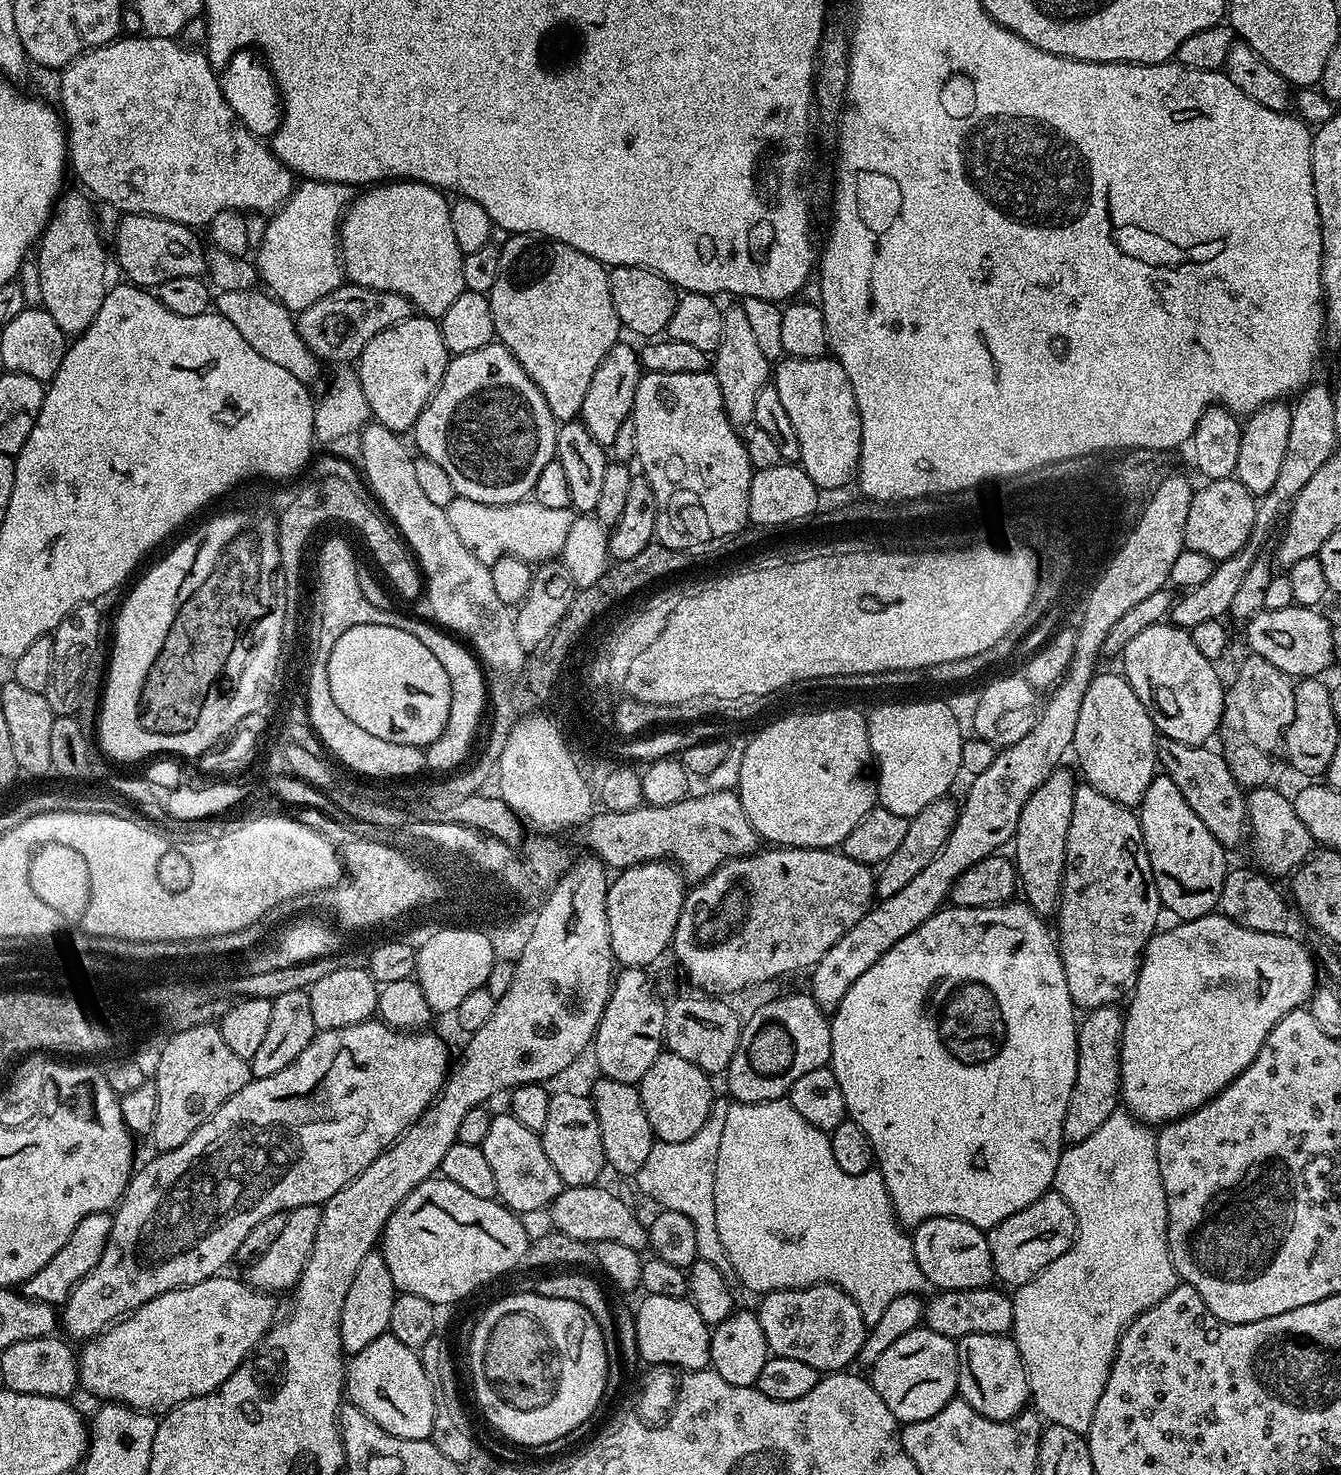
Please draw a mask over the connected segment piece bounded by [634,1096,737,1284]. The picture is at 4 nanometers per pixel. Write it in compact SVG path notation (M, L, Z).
M722 1096L712 1101L711 1114L694 1137L686 1142L662 1143L655 1141L646 1158L642 1170L636 1173L634 1182L650 1198L662 1203L666 1210L677 1210L690 1218L697 1235L698 1258L711 1262L728 1283L735 1283L736 1271L722 1246L718 1233L717 1207L714 1204L714 1186L716 1185L718 1149L722 1142L723 1127L726 1126L726 1114L731 1101Z

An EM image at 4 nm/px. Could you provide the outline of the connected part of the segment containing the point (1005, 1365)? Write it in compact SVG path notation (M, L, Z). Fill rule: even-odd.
M970 1334L961 1336L956 1340L956 1353L958 1354L956 1386L959 1399L965 1400L971 1408L978 1410L978 1414L991 1420L1013 1420L1018 1413L1025 1411L1030 1400L1027 1371L1024 1369L1023 1358L1020 1357L1018 1346L1011 1335Z

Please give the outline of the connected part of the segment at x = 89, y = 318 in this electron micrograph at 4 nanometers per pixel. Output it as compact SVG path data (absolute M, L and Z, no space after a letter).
M65 191L57 200L56 205L52 207L52 217L49 218L48 225L44 228L38 241L38 247L35 249L38 274L41 278L39 303L50 314L50 318L58 322L58 326L65 334L87 333L90 322L94 322L96 315L101 312L100 307L106 291L104 275L108 272L108 260L110 264L109 253L108 256L104 253L104 244L100 241L100 232L96 229L95 218L92 217L93 201L83 191L80 192Z

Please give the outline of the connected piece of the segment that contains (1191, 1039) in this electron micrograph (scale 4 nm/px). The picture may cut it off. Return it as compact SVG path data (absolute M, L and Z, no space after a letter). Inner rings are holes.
M1213 914L1211 916L1203 916L1197 920L1187 920L1175 925L1177 928L1172 928L1169 932L1164 930L1157 931L1156 935L1149 940L1147 946L1144 948L1144 954L1140 962L1140 973L1136 975L1136 982L1131 989L1130 997L1132 1001L1129 1002L1128 1008L1124 1012L1124 1029L1122 1030L1122 1038L1120 1039L1120 1095L1122 1097L1122 1104L1127 1111L1131 1112L1133 1116L1138 1120L1144 1121L1149 1126L1165 1125L1169 1124L1171 1120L1181 1120L1184 1116L1188 1116L1196 1108L1200 1108L1209 1098L1217 1096L1226 1086L1230 1086L1230 1082L1234 1082L1234 1078L1238 1078L1238 1074L1242 1070L1246 1070L1246 1066L1250 1066L1250 1062L1254 1062L1256 1057L1256 1050L1262 1046L1262 1042L1266 1042L1266 1038L1270 1034L1273 1024L1277 1024L1282 1018L1286 1018L1286 1014L1290 1014L1295 1008L1303 1008L1307 1005L1308 1001L1312 999L1313 992L1318 987L1318 981L1316 981L1316 972L1318 973L1318 964L1314 959L1313 953L1308 952L1299 944L1296 940L1291 940L1291 935L1288 934L1262 934L1258 930L1250 930L1249 928L1243 928L1238 926L1230 918L1221 916L1219 914Z

